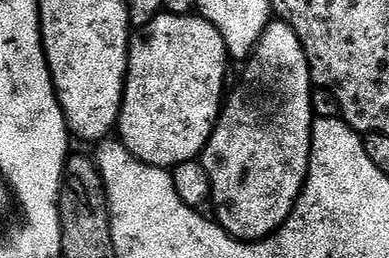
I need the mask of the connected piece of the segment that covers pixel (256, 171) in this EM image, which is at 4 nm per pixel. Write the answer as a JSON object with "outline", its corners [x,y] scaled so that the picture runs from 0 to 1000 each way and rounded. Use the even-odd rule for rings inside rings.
{"outline":[[[717,70],[702,74],[692,89],[689,112],[674,132],[674,147],[658,167],[658,198],[648,205],[648,326],[658,337],[658,372],[638,372],[630,388],[589,384],[573,407],[571,430],[560,461],[555,461],[555,500],[545,508],[545,531],[535,539],[535,558],[524,570],[519,593],[519,632],[530,674],[540,674],[540,721],[545,725],[542,802],[555,806],[550,849],[566,880],[581,888],[586,903],[604,915],[609,930],[676,930],[679,919],[699,911],[722,884],[740,837],[751,826],[751,806],[761,791],[761,775],[771,760],[771,744],[781,729],[781,709],[792,686],[792,647],[797,643],[797,612],[802,609],[802,488],[807,477],[807,446],[802,450],[802,341],[807,345],[807,314],[802,306],[802,275],[792,252],[792,213],[776,178],[776,163],[766,147],[766,132],[738,78]],[[707,171],[740,171],[730,186],[730,217],[710,221]]]}

